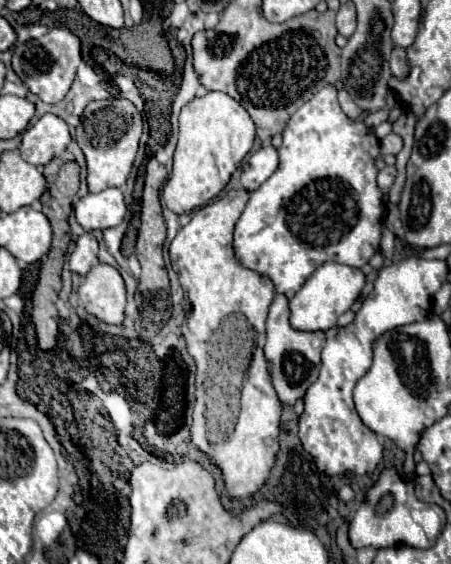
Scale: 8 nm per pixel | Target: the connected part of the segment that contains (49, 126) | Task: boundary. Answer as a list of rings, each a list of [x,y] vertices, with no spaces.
[[[45,114],[23,132],[23,144],[19,150],[25,162],[45,166],[53,158],[61,156],[69,142],[71,134],[67,124],[55,114]]]

